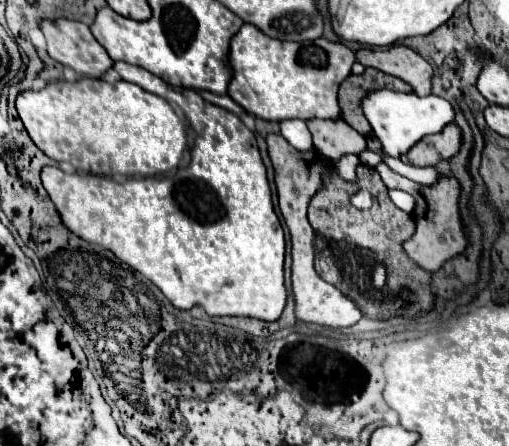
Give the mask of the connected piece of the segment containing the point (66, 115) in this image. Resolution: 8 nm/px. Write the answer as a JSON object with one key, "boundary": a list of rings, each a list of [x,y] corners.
{"boundary":[[[83,76],[77,82],[57,80],[41,90],[25,90],[17,96],[17,112],[25,124],[35,146],[57,162],[71,162],[75,168],[91,174],[113,176],[113,174],[141,174],[155,176],[175,168],[187,146],[185,126],[181,118],[173,112],[169,102],[161,96],[155,96],[133,82],[119,80],[109,84],[101,78]]]}

